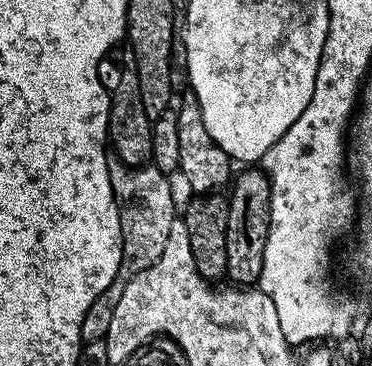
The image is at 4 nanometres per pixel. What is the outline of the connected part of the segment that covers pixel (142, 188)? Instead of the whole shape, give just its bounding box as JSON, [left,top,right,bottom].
[82,154,176,340]

